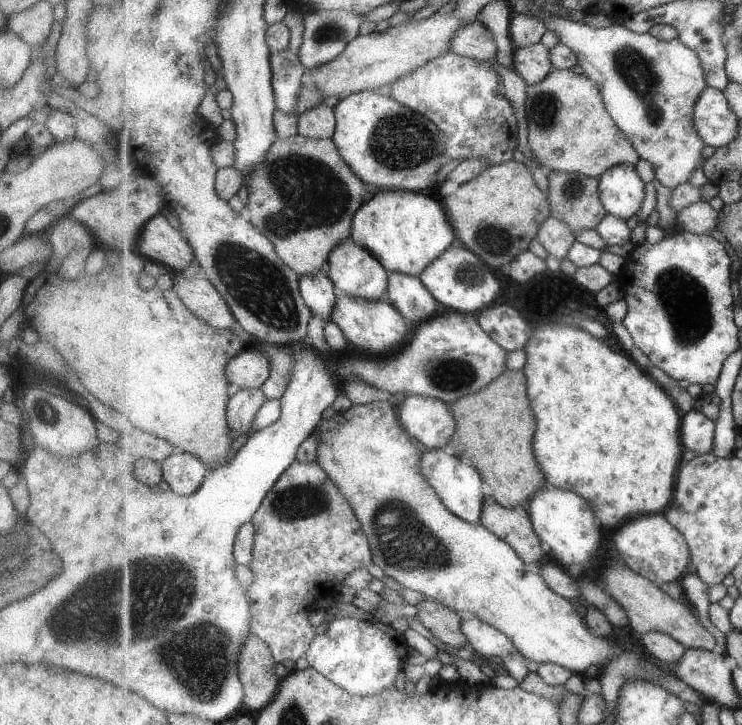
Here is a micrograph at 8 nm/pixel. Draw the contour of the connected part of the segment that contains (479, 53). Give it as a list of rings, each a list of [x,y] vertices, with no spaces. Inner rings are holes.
[[[478,20],[457,30],[452,44],[451,53],[482,61],[495,61],[499,50],[493,32]]]

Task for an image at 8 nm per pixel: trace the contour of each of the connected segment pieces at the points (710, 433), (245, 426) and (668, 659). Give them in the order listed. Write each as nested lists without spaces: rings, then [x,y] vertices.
[[[690,410],[683,416],[681,438],[685,450],[711,454],[715,450],[716,422],[702,410]]]
[[[238,389],[230,398],[229,426],[233,430],[233,436],[238,439],[240,436],[249,435],[251,426],[255,424],[257,413],[261,407],[268,401],[263,389]]]
[[[655,630],[643,634],[642,642],[648,655],[667,665],[680,664],[685,656],[685,650],[687,650],[687,647],[683,646],[679,640],[675,640],[673,636],[669,636],[665,632],[655,632]]]

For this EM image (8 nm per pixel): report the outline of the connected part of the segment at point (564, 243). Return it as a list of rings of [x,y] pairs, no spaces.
[[[551,216],[540,226],[538,239],[545,245],[549,254],[562,259],[568,256],[569,250],[577,242],[574,232],[567,222]]]

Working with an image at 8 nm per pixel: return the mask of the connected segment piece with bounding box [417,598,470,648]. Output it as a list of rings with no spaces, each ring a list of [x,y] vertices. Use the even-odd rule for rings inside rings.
[[[426,598],[417,605],[418,620],[437,640],[448,647],[465,648],[469,639],[463,632],[463,618],[444,604],[434,599]]]

